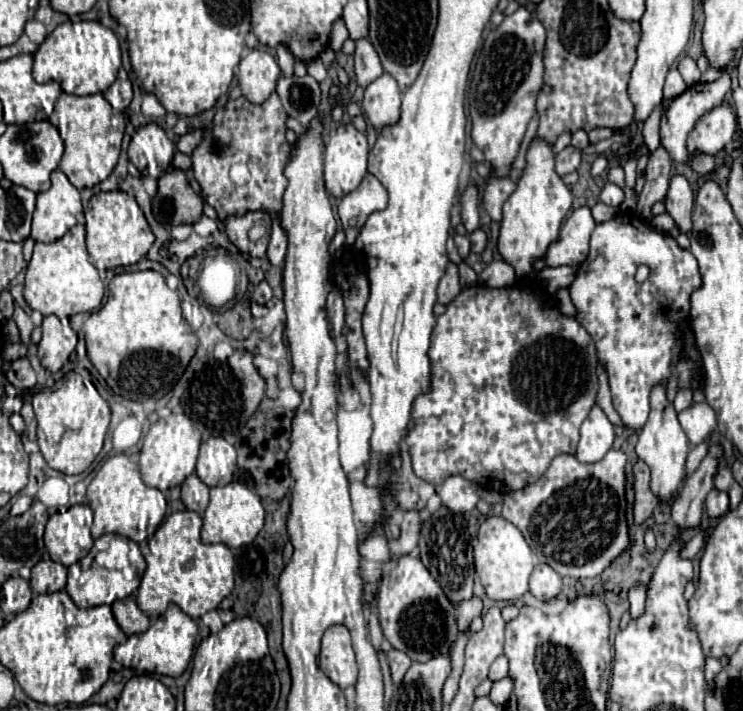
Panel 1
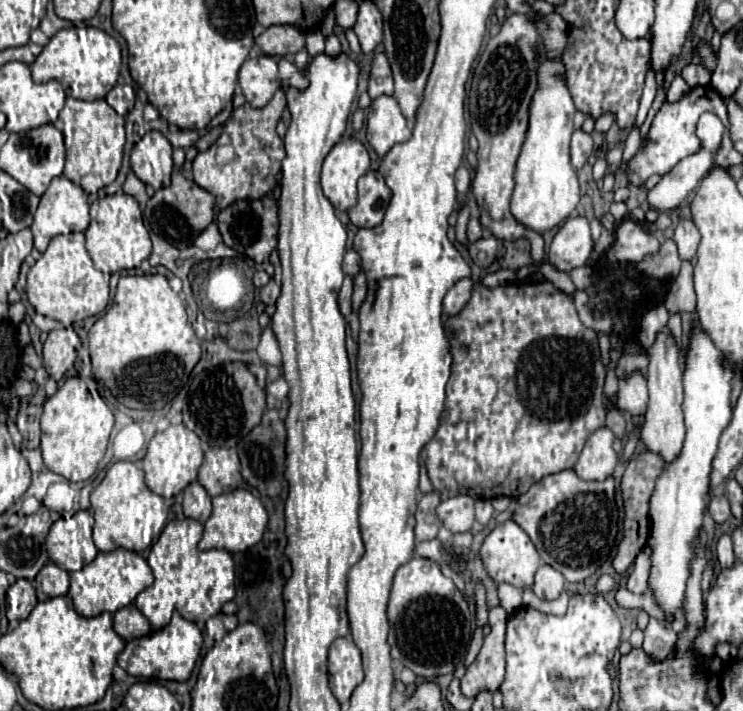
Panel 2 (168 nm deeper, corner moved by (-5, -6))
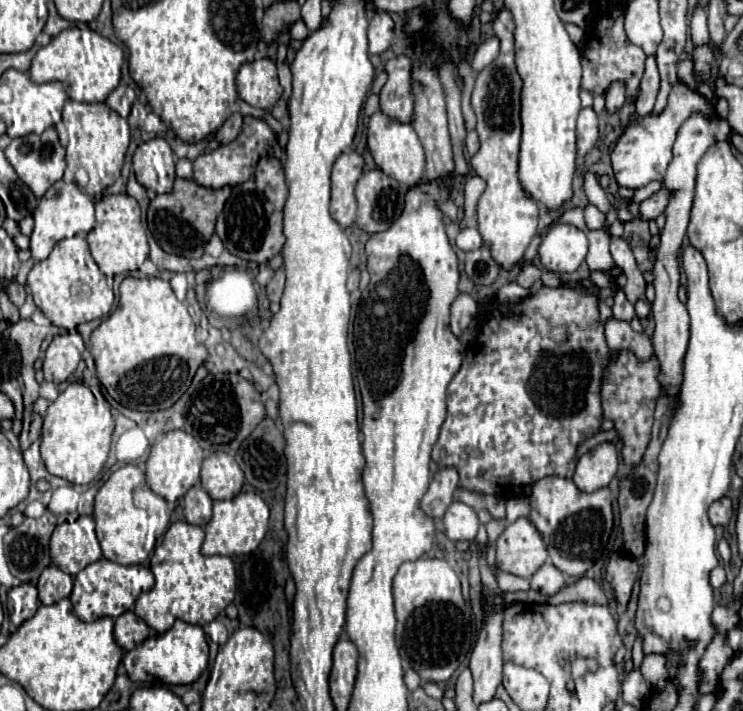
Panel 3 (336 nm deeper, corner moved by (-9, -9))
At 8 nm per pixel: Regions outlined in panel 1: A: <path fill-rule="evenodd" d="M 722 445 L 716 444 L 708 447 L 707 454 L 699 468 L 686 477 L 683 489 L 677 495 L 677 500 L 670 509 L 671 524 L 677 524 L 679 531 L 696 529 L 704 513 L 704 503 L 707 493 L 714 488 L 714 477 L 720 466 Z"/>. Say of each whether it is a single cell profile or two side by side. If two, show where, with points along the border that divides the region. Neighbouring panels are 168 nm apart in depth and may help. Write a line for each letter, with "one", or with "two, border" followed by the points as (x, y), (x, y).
A: one

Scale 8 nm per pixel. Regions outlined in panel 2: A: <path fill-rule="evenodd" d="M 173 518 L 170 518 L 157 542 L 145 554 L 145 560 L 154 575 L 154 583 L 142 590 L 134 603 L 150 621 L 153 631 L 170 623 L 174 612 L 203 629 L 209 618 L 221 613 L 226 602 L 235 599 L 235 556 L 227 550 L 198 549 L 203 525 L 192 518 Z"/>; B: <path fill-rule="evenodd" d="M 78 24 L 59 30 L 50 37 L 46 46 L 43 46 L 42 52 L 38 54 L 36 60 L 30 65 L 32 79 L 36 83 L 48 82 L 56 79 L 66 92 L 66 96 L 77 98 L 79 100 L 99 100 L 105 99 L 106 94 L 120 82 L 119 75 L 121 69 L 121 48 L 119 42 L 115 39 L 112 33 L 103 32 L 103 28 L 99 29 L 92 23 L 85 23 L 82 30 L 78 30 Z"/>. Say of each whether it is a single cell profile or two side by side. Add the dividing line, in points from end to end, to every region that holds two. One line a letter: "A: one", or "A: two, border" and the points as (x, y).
A: one
B: one

